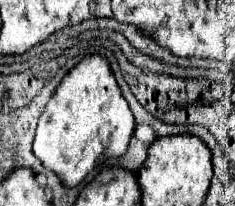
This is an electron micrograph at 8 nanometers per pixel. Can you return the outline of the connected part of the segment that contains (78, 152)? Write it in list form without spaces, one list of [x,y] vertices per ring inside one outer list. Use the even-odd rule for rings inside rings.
[[[93,54],[73,66],[57,86],[39,118],[33,152],[47,170],[55,172],[65,186],[73,188],[95,168],[101,156],[111,154],[117,158],[125,154],[133,130],[133,114],[119,90],[109,60]]]

